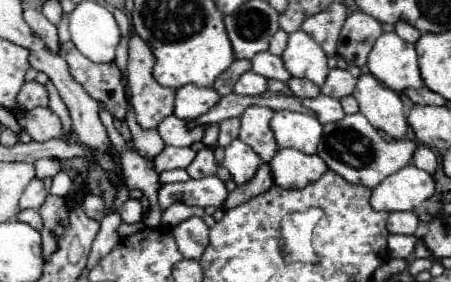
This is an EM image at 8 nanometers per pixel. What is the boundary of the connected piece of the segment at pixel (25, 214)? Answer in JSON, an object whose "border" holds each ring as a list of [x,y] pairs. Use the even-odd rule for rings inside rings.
{"border":[[[21,210],[21,212],[17,214],[17,220],[33,226],[35,230],[41,230],[41,228],[43,228],[43,222],[41,222],[41,216],[39,216],[37,210]]]}

